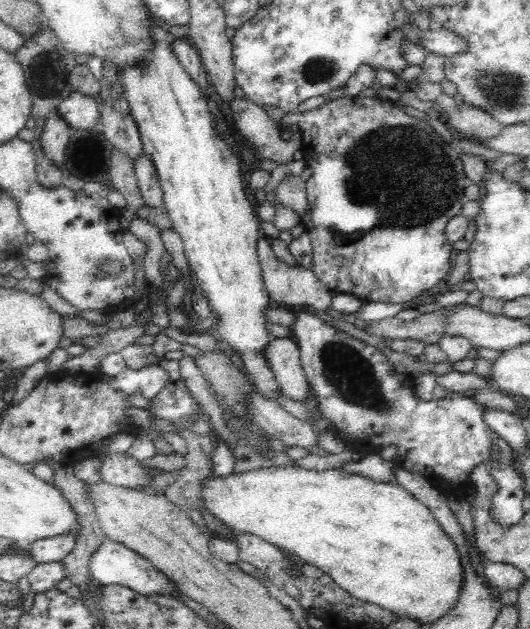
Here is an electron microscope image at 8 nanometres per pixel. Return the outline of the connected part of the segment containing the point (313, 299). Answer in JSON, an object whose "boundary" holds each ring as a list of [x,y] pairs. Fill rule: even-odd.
{"boundary":[[[259,237],[256,242],[258,243],[258,258],[262,269],[263,282],[265,283],[265,288],[269,291],[271,300],[275,301],[275,305],[279,304],[282,307],[285,305],[297,306],[308,309],[313,313],[326,312],[329,309],[329,313],[335,313],[335,311],[331,311],[333,293],[328,290],[323,282],[319,281],[311,270],[305,269],[299,264],[288,266],[278,260],[271,249],[270,239],[267,237]]]}

